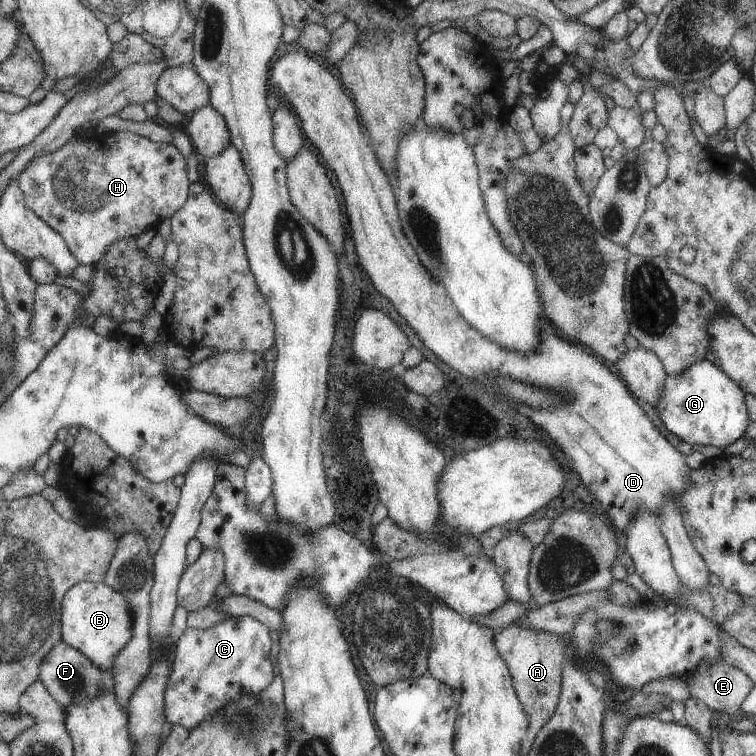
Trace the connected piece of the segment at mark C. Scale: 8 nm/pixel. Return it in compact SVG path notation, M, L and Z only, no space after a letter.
M228 616L206 629L190 629L185 627L181 636L176 640L169 656L168 684L164 690L164 714L169 724L179 724L187 730L200 724L211 713L223 708L227 702L233 702L247 694L258 694L273 680L273 669L269 660L271 638L265 623L251 616Z

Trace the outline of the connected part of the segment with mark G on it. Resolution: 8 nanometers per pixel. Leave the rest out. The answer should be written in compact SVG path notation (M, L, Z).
M702 359L684 372L665 377L663 392L654 408L657 418L666 430L678 436L683 442L692 446L717 446L723 449L725 444L731 444L739 436L743 436L749 424L743 391L717 363Z

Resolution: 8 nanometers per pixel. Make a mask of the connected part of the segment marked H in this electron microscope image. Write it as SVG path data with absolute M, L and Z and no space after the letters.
M130 132L96 133L85 137L76 137L74 135L61 148L57 148L57 150L53 150L49 154L43 154L43 156L35 156L33 160L29 160L27 166L19 172L17 180L20 189L24 193L25 206L32 210L33 214L44 219L57 234L61 235L61 238L64 238L69 252L73 255L73 258L77 259L78 265L89 266L100 260L101 256L105 254L105 250L112 246L112 242L119 240L119 238L127 238L127 236L137 237L145 228L155 227L163 218L170 218L172 214L180 210L188 198L188 189L191 187L191 183L187 181L185 161L173 144L159 144Z

